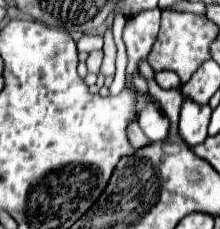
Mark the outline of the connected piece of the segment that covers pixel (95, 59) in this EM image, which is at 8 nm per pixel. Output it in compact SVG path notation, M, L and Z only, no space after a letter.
M103 50L92 51L86 59L86 66L89 73L98 74L103 60Z

